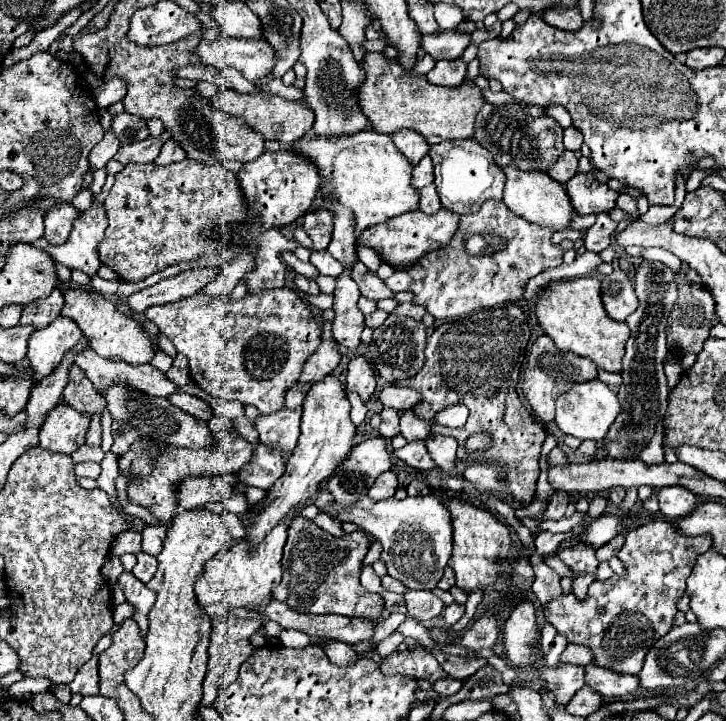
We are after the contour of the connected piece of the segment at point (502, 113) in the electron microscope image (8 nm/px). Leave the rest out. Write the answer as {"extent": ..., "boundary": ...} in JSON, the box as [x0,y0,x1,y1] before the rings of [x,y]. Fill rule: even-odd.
{"extent":[476,104,564,172],"boundary":[[[484,104],[482,110],[478,112],[476,120],[476,134],[478,142],[490,150],[494,156],[496,164],[500,168],[512,164],[520,170],[540,170],[546,172],[558,156],[564,152],[562,144],[562,132],[564,128],[550,116],[542,118],[532,118],[522,106],[518,104],[506,104],[506,106],[494,106],[494,104]]]}

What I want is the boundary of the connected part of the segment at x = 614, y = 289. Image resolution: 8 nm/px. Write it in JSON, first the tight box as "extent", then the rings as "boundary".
{"extent":[602,260,638,322],"boundary":[[[614,260],[612,266],[614,272],[602,278],[602,302],[608,316],[622,322],[628,314],[632,314],[638,308],[638,298],[634,294],[632,280],[620,268],[620,264]]]}

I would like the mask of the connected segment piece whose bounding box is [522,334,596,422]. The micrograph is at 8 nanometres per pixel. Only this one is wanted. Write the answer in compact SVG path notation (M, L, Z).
M540 336L536 338L536 342L530 348L528 354L528 366L524 370L524 384L522 384L522 392L526 396L526 402L530 406L530 410L542 420L542 422L550 422L554 420L554 402L562 392L568 392L572 388L572 384L576 384L578 380L592 380L596 376L596 366L580 356L574 356L572 352L558 352L554 340L550 336Z

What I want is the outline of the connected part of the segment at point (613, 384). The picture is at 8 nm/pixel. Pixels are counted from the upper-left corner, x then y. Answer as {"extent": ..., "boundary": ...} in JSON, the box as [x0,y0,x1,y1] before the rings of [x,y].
{"extent":[598,370,622,392],"boundary":[[[598,370],[598,380],[606,382],[614,392],[618,392],[620,384],[622,384],[622,376],[614,374],[614,372],[606,372],[606,370]]]}

